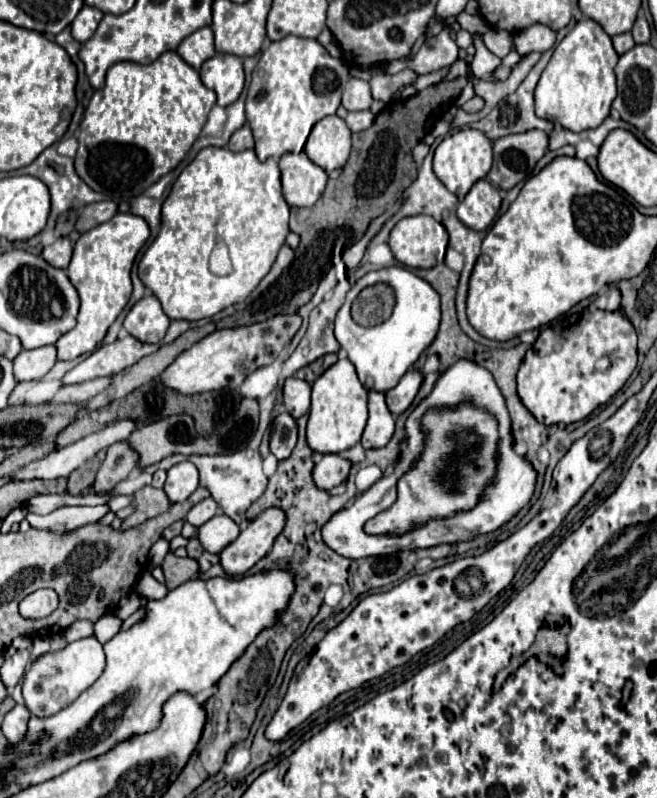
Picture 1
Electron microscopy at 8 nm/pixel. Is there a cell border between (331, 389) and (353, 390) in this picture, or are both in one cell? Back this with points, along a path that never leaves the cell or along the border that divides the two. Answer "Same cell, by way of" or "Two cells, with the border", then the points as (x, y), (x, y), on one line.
Same cell, by way of (345, 385)

